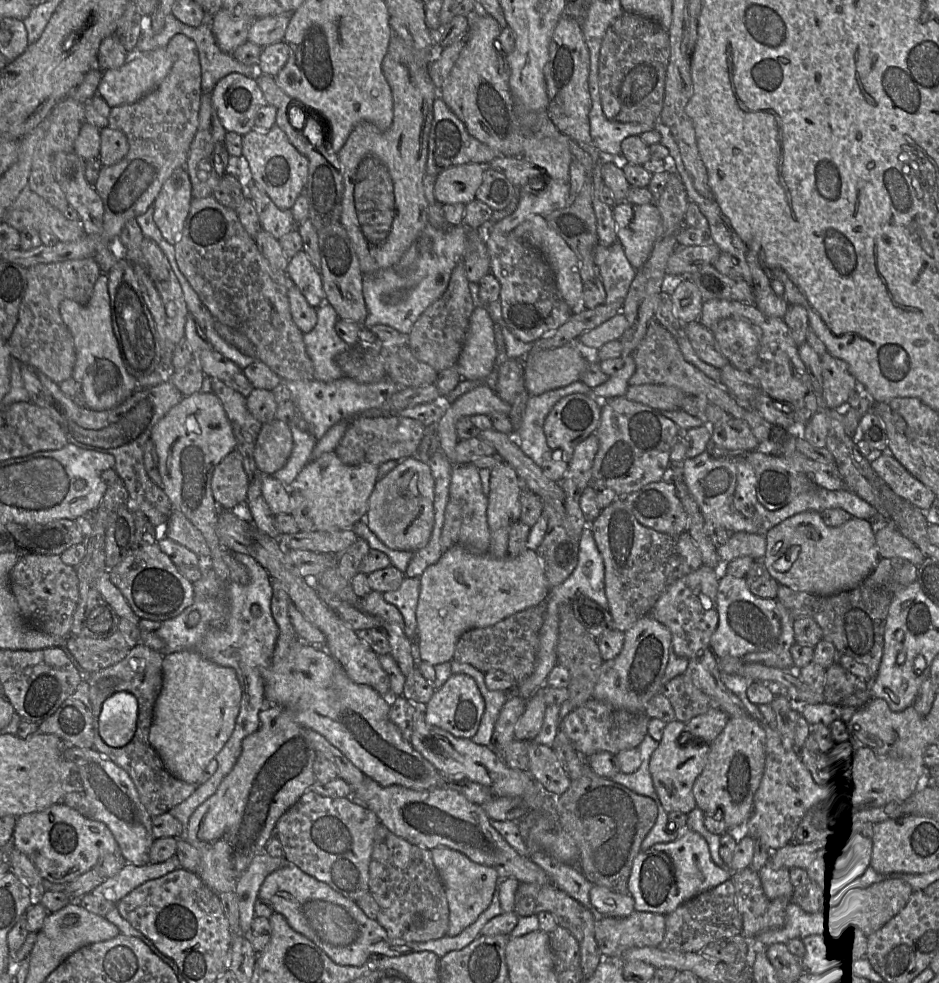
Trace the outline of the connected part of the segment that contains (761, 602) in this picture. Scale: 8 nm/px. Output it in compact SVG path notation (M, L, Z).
M720 568L720 578L719 578L719 584L718 584L718 589L717 589L718 625L717 625L715 632L711 636L710 645L709 645L709 648L713 652L715 657L718 660L723 657L726 657L726 656L742 658L744 655L749 654L749 653L764 652L764 651L767 651L767 650L770 650L771 648L773 648L777 644L778 638L781 633L780 615L777 611L775 601L776 601L776 599L765 599L765 598L760 598L760 597L755 596L749 590L745 578L736 578L736 577L730 576L726 573L721 573L721 568Z

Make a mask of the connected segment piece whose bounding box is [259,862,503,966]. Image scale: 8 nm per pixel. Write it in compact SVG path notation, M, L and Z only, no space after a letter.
M285 862L263 881L259 897L269 900L275 912L284 916L292 929L306 936L339 965L362 966L372 956L396 957L412 952L431 951L439 958L448 952L460 950L480 936L483 926L493 917L502 914L498 885L489 906L479 917L456 936L412 942L390 937L377 920L370 919L355 901L344 897L328 884L305 873L296 865Z

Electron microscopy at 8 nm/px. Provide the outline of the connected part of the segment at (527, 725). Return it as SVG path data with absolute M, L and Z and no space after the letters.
M542 687L527 700L525 710L515 725L515 739L530 742L537 736L543 723L546 706Z

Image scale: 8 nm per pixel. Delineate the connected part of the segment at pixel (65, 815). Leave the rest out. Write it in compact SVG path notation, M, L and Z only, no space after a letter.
M63 803L17 817L12 843L29 858L43 879L65 885L93 869L103 856L120 853L112 832L104 823L87 818Z

